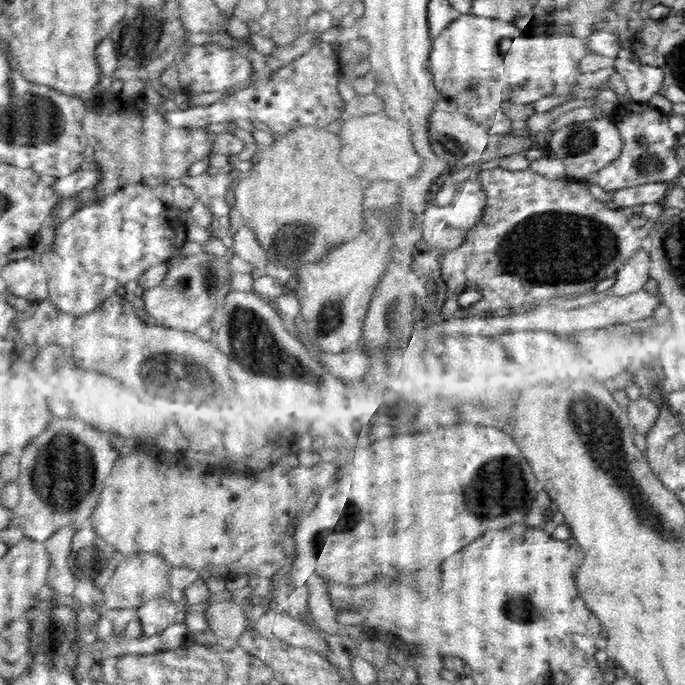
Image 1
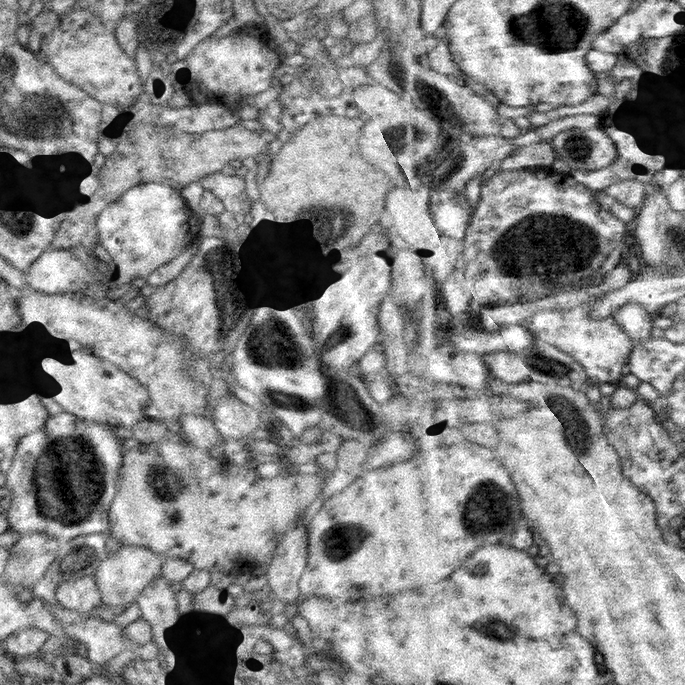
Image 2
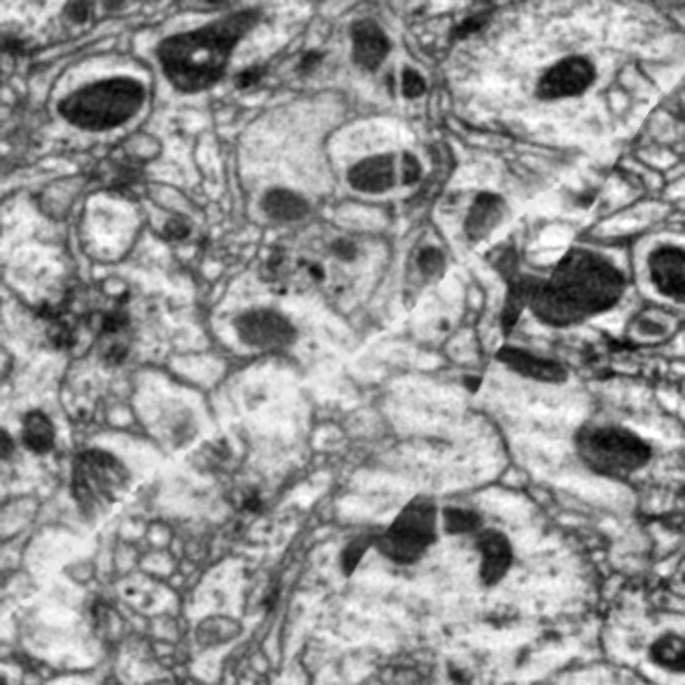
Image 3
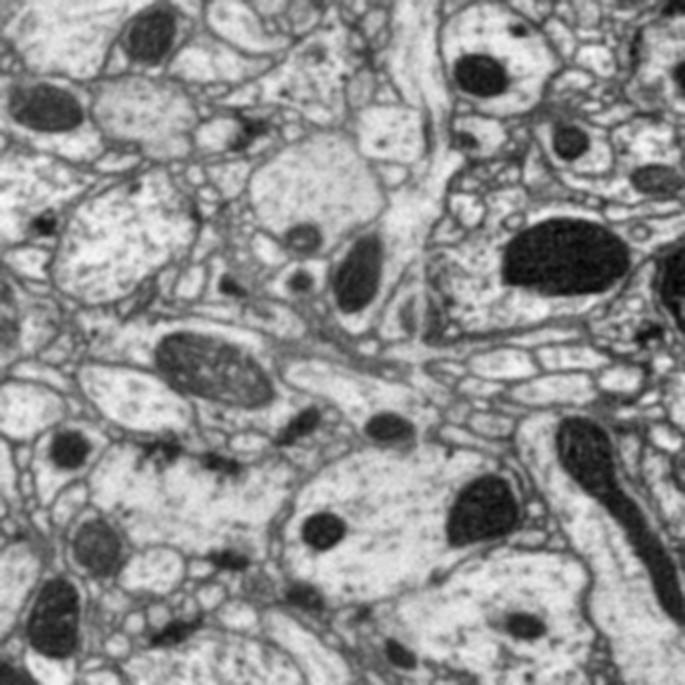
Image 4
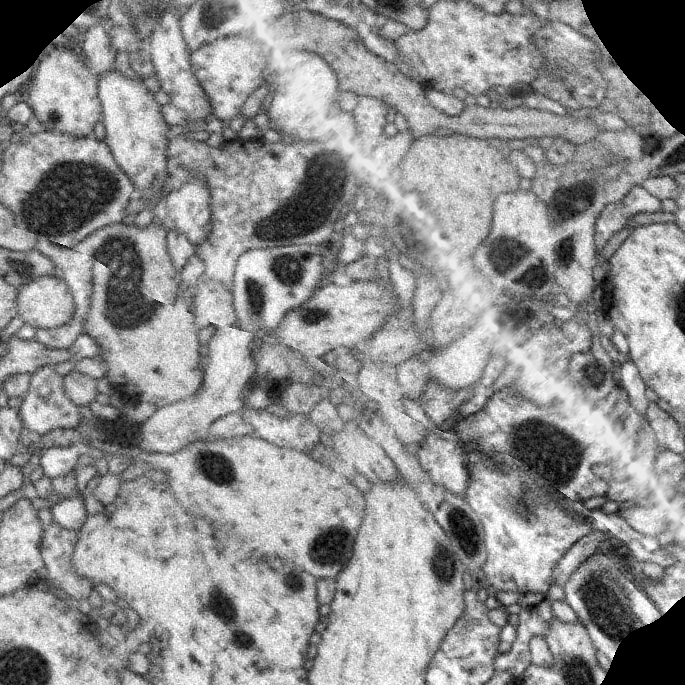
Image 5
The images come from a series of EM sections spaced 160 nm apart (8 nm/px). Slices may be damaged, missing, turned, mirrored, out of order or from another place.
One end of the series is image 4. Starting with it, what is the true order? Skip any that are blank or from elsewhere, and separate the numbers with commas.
4, 1, 2, 5, 3

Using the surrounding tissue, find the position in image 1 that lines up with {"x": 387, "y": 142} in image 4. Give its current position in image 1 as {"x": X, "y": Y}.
{"x": 373, "y": 156}

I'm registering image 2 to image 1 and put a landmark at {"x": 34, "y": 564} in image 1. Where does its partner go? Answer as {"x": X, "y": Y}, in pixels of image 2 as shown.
{"x": 42, "y": 563}

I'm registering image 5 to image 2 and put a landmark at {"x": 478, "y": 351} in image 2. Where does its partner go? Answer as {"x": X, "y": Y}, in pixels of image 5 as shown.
{"x": 442, "y": 450}

